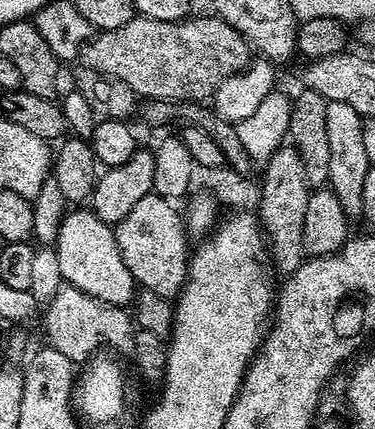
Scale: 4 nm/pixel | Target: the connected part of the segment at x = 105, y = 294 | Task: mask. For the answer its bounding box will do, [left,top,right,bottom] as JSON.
[53,208,137,307]

